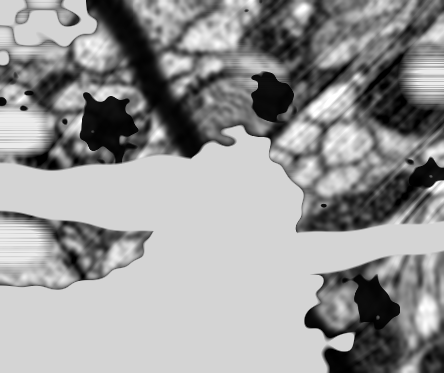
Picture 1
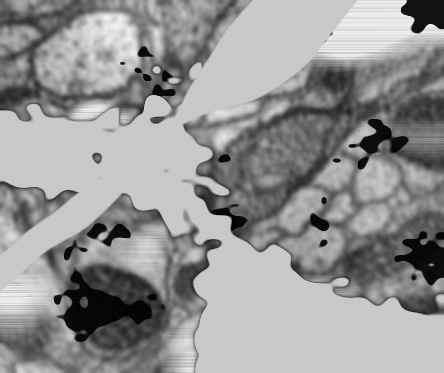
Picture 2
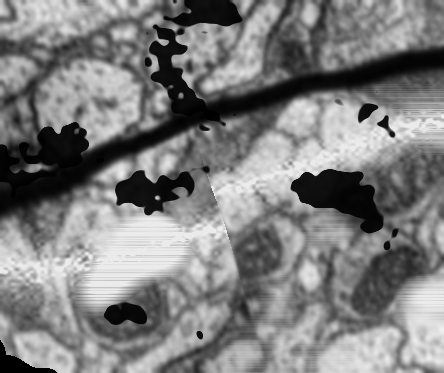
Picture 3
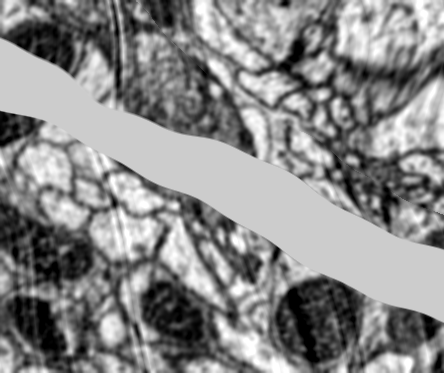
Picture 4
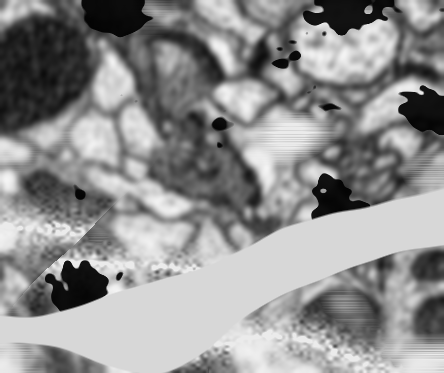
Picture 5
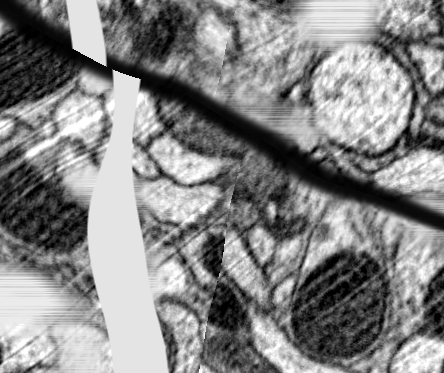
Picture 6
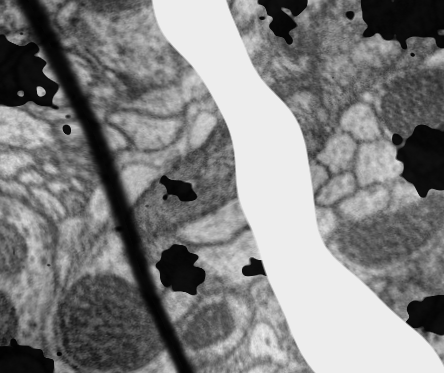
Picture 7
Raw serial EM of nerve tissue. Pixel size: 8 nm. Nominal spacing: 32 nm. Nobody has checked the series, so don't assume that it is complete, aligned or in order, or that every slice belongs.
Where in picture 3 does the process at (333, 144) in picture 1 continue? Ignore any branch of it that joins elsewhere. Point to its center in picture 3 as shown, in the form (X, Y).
(345, 123)

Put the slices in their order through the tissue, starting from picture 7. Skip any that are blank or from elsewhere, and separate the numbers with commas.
7, 6, 5, 4, 3, 2, 1

